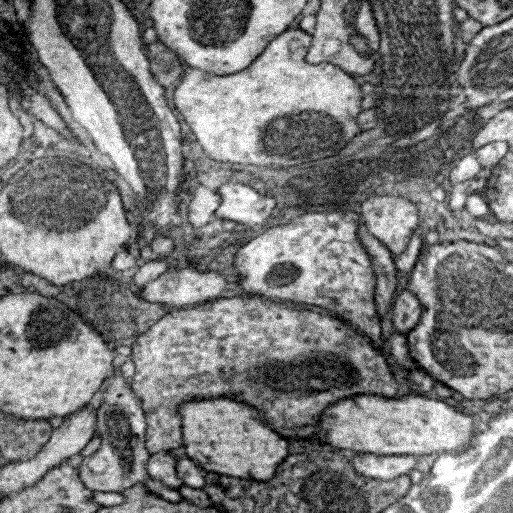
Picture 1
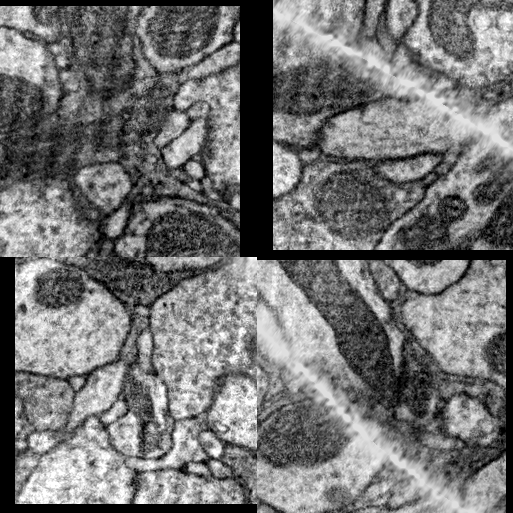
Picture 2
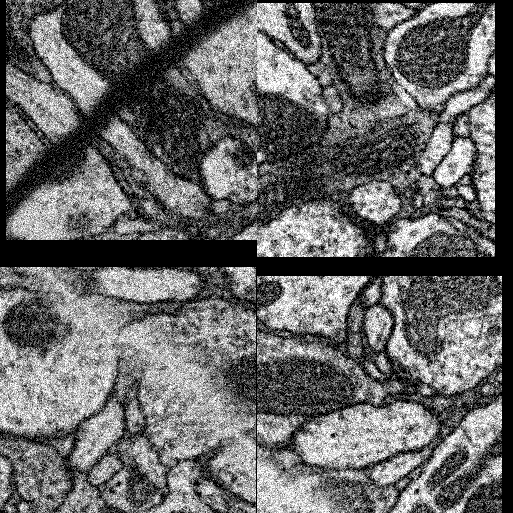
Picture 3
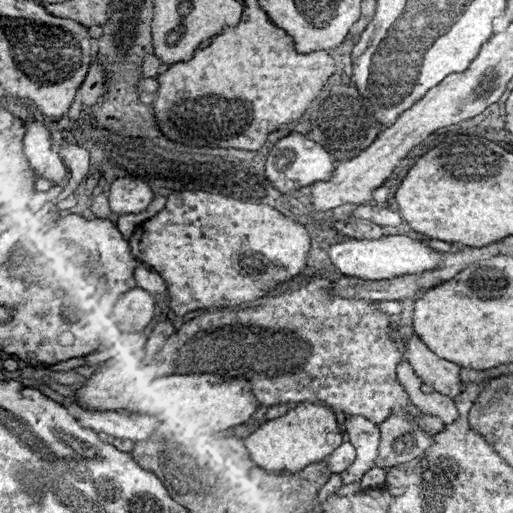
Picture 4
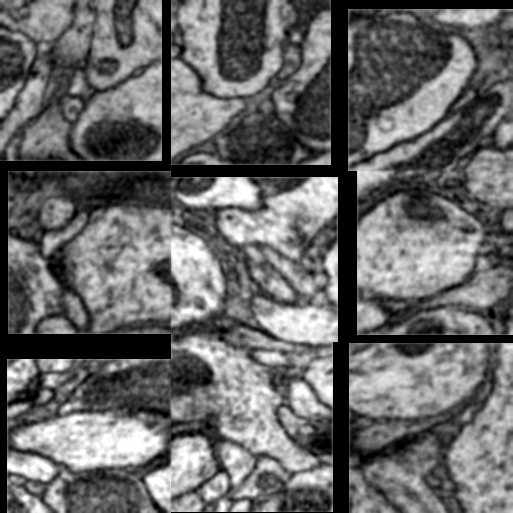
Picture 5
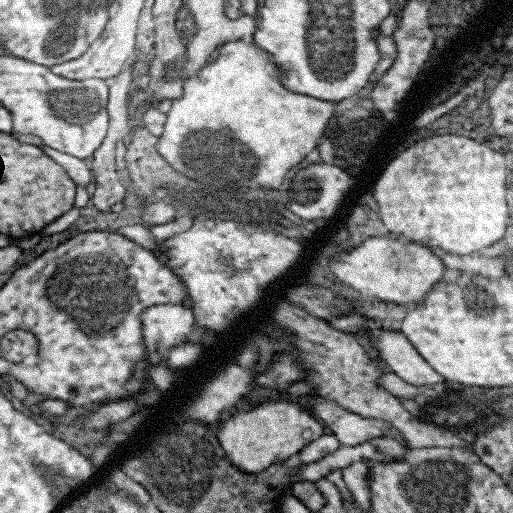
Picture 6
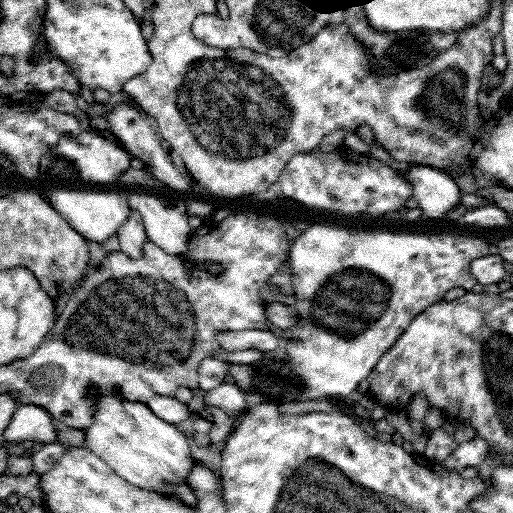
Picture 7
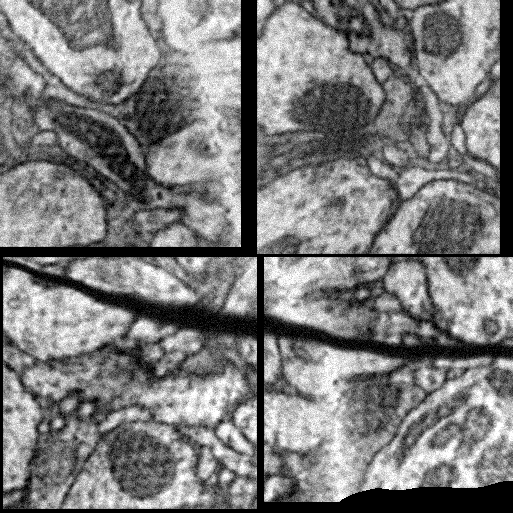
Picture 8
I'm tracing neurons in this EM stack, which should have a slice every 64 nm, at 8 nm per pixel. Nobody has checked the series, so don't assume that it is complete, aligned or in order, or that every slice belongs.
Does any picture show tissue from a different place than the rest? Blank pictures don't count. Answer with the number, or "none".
7

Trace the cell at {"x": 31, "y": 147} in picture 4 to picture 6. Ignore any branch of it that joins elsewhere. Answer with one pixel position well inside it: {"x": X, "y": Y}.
{"x": 78, "y": 173}

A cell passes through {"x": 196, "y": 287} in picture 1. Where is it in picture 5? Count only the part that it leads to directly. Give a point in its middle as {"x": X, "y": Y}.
{"x": 311, "y": 329}

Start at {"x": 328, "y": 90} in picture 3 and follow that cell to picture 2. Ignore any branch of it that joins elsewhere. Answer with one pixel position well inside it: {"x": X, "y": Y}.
{"x": 68, "y": 81}

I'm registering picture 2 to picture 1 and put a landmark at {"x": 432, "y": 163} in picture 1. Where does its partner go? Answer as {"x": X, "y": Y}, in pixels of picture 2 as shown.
{"x": 138, "y": 129}

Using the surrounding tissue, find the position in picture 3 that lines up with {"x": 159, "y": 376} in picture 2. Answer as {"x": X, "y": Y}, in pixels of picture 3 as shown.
{"x": 147, "y": 425}

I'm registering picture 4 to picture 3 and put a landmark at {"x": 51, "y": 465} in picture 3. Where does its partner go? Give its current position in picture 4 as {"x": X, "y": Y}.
{"x": 491, "y": 394}

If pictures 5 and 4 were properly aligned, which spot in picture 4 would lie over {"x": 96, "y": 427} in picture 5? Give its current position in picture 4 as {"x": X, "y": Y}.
{"x": 186, "y": 391}

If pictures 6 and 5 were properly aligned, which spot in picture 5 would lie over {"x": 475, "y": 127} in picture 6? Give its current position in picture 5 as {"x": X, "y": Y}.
{"x": 453, "y": 188}

